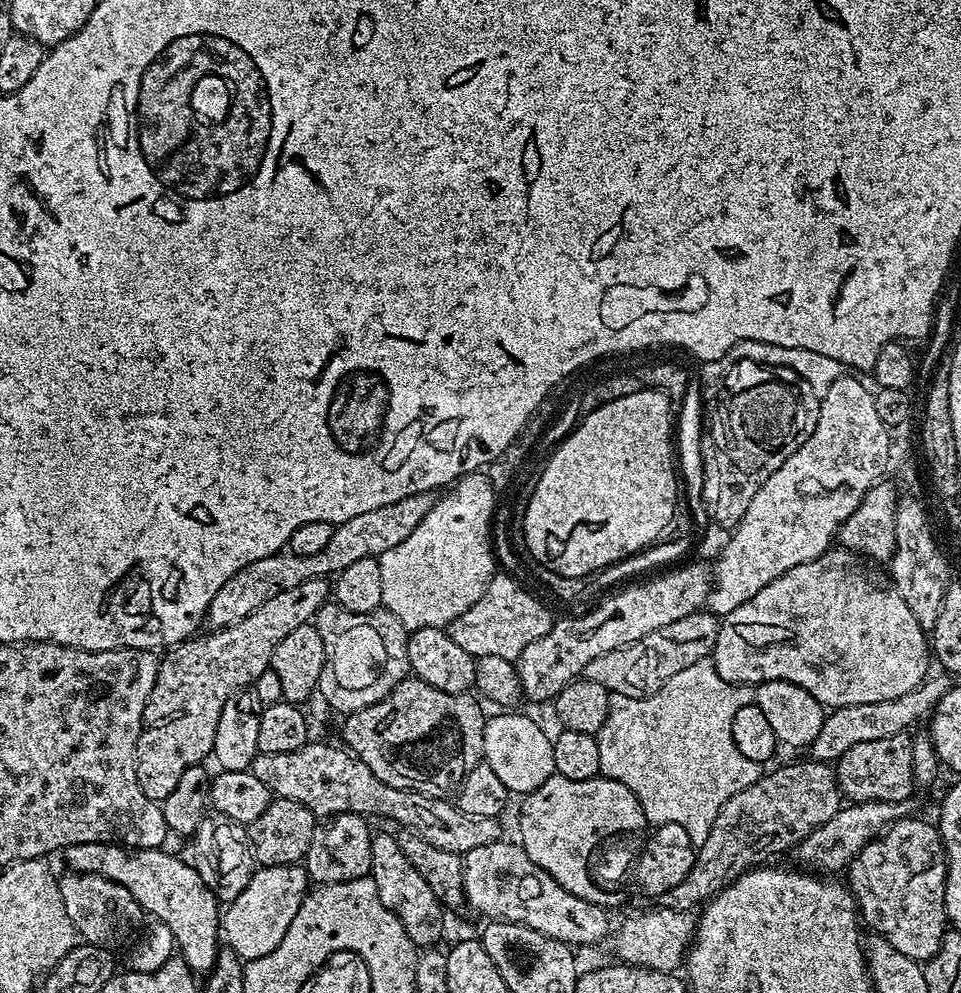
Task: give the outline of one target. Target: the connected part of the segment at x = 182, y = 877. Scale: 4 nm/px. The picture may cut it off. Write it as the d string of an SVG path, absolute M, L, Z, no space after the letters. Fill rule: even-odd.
M75 844L63 849L62 856L68 859L67 867L74 872L97 872L99 876L110 878L115 884L126 886L130 894L140 903L145 913L155 919L166 922L170 926L170 934L174 934L179 959L184 960L197 974L212 971L216 961L216 953L222 947L222 908L218 906L218 897L206 886L189 861L180 856L166 854L161 848L126 848L122 844Z

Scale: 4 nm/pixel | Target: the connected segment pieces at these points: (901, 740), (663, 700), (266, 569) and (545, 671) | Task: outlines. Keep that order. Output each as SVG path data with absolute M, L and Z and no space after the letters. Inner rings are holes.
M907 735L894 738L878 738L874 742L858 742L858 746L850 746L846 754L842 754L834 764L836 780L840 783L841 793L849 801L861 804L862 802L894 802L905 803L908 795L914 792L914 772L911 769L911 739Z
M711 659L698 661L687 667L686 670L679 671L660 690L648 697L638 699L626 697L623 694L611 694L608 698L606 722L594 734L598 742L600 776L605 780L622 782L622 786L626 786L626 790L630 790L630 794L634 794L638 798L638 802L644 811L645 821L649 825L673 824L674 826L682 826L682 830L686 830L686 834L690 834L690 842L699 846L702 842L706 842L706 834L710 834L710 826L714 822L714 818L718 818L718 810L722 810L724 803L730 798L734 798L734 794L738 794L738 790L746 790L746 786L750 786L755 780L759 780L762 775L762 766L758 762L750 762L750 758L744 757L738 751L738 746L734 746L734 734L732 733L734 714L738 714L738 710L742 710L742 706L753 703L753 700L754 692L749 685L732 684L720 677Z
M430 492L414 494L410 498L398 498L398 502L390 502L390 506L378 506L378 510L369 510L367 514L358 514L346 522L335 525L330 534L329 544L318 554L294 554L287 550L281 550L267 556L258 558L258 562L250 562L238 574L231 576L214 594L206 613L206 624L209 629L215 630L234 626L246 618L246 614L254 614L258 606L270 602L274 594L282 594L282 590L291 590L301 582L310 582L310 578L332 578L346 570L362 559L380 557L386 554L386 550L394 550L398 542L410 538L414 530L418 530L418 522L430 514L430 510L436 505L437 497Z
M686 563L673 567L673 572L665 576L632 584L606 597L585 616L557 619L546 635L538 638L538 642L530 642L530 646L526 646L526 650L522 650L520 657L514 661L522 682L523 699L555 701L557 694L570 681L583 677L584 668L594 658L610 654L610 650L618 650L638 638L646 638L646 634L654 634L654 630L662 630L662 626L670 626L670 622L678 622L678 618L686 618L686 614L703 609L708 595L712 593L713 573L709 565L707 568L704 564Z

